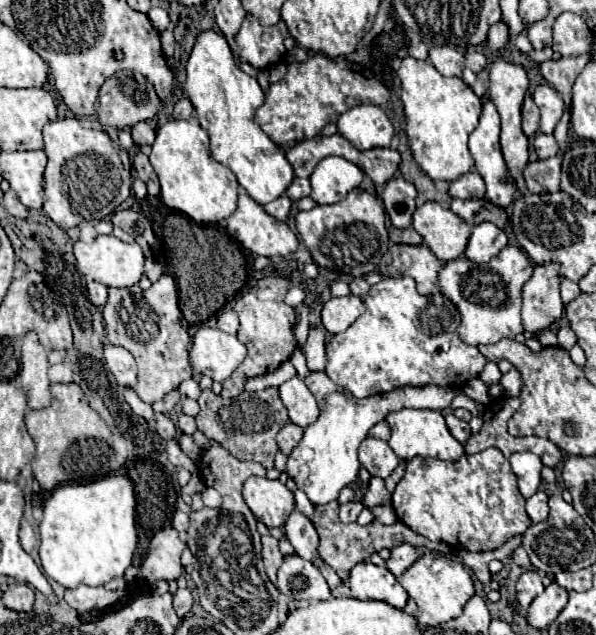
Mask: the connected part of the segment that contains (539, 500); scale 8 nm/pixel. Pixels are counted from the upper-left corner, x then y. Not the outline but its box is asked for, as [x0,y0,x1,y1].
[527,491,549,523]

